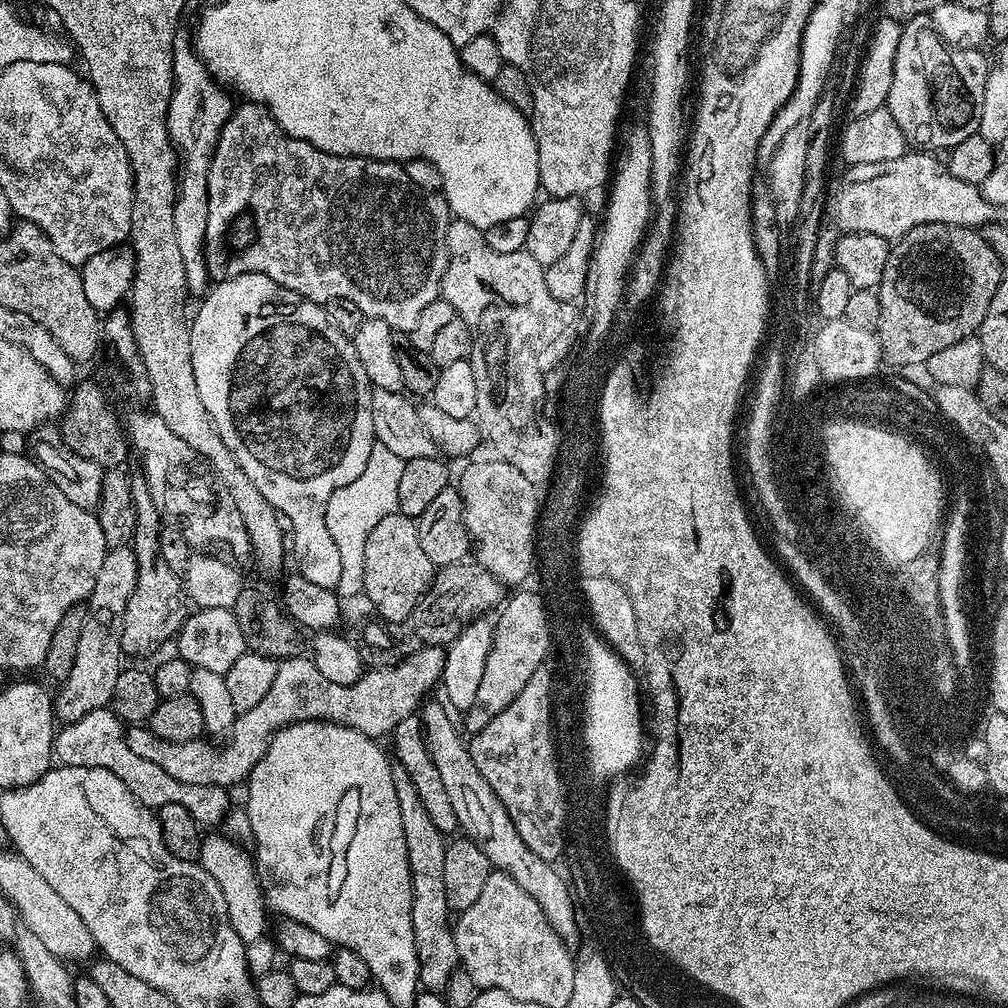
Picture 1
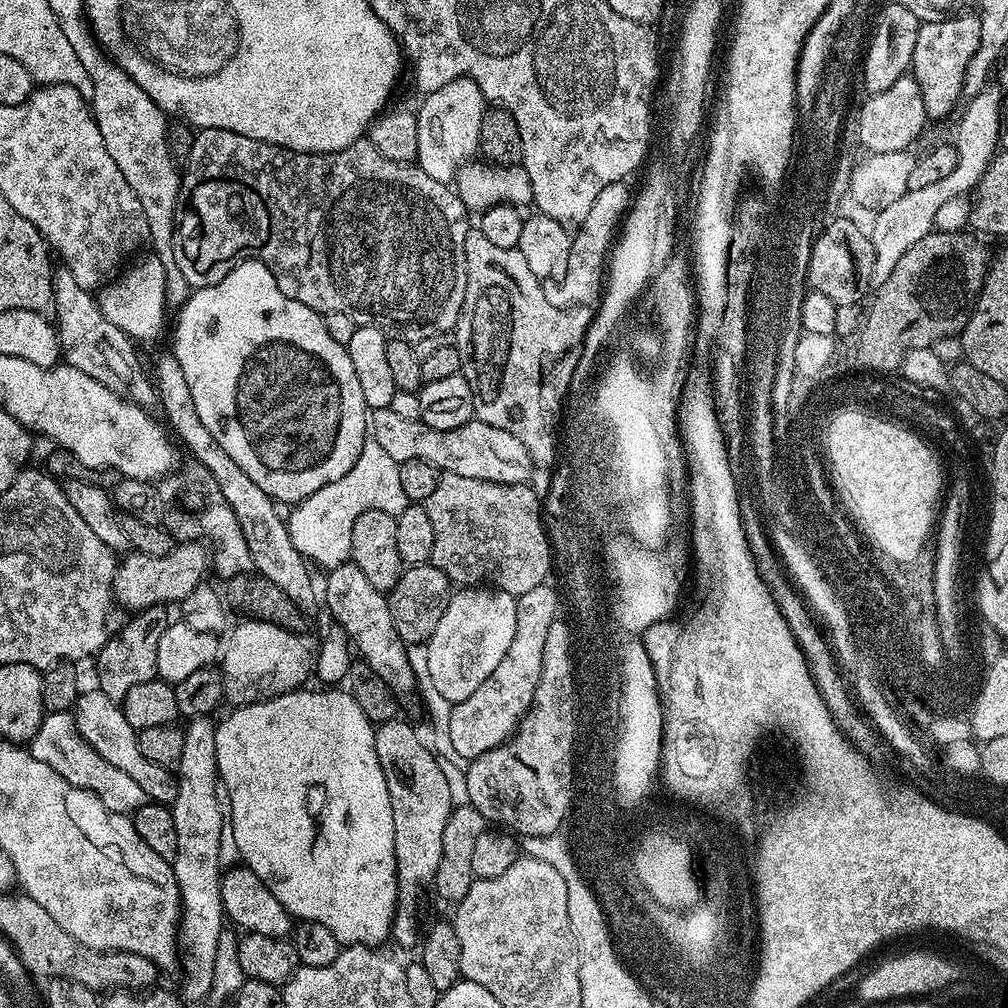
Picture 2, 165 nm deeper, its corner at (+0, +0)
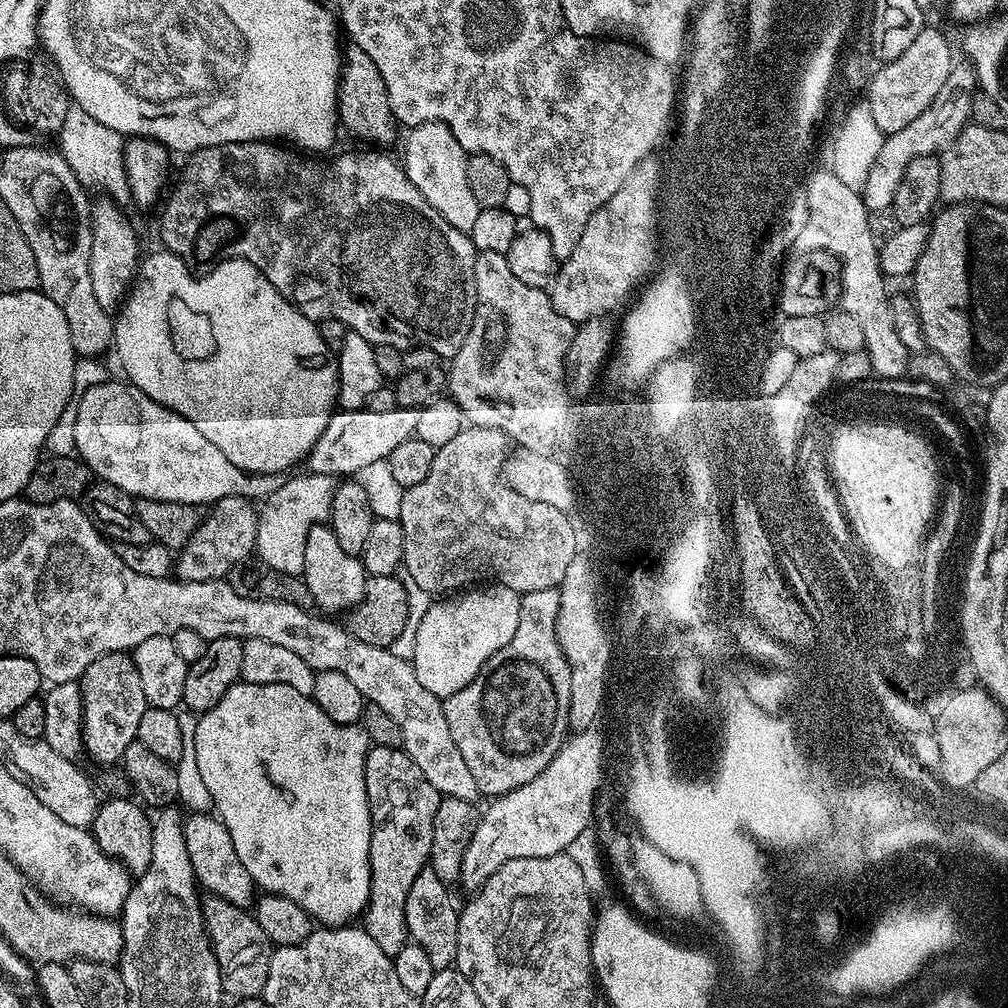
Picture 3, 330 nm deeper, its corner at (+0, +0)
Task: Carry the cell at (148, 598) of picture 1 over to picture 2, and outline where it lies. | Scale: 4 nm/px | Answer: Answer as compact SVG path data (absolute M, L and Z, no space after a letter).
M164 606L141 608L135 613L136 616L120 633L111 635L104 643L104 649L96 653L96 680L100 692L106 694L106 698L122 702L134 686L142 682L150 682L157 679L156 666L158 664L158 642L162 634L166 634L170 617Z

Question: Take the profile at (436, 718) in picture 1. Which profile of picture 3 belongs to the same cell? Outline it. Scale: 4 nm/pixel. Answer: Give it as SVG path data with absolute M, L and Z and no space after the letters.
M321 522L312 527L306 538L303 577L306 586L310 586L312 603L321 613L344 614L355 608L357 602L364 596L364 587L369 575L364 571L364 561L359 555L342 550L332 527Z

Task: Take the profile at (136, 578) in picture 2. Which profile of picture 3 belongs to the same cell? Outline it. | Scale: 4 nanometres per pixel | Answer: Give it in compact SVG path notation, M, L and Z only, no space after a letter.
M227 496L211 505L209 512L174 560L175 575L186 582L224 580L238 562L249 559L256 550L260 513L253 501L245 496Z

